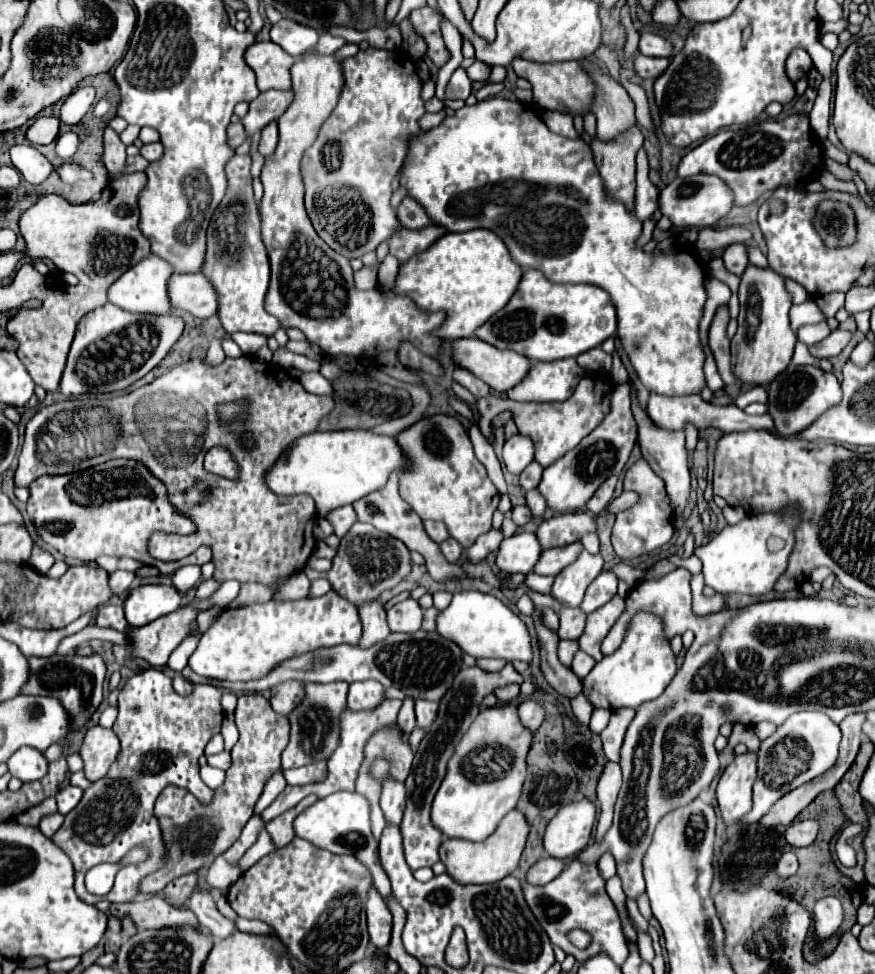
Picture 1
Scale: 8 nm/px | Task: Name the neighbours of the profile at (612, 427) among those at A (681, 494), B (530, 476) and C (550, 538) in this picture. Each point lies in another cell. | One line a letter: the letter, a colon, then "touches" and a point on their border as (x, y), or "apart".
A: touches (633, 414)
B: touches (541, 477)
C: touches (571, 510)

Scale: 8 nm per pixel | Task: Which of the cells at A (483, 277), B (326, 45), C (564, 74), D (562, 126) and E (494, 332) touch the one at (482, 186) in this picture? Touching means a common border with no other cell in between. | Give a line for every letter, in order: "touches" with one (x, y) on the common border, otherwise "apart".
A: touches (498, 236)
B: apart
C: touches (535, 107)
D: touches (552, 131)
E: touches (581, 283)

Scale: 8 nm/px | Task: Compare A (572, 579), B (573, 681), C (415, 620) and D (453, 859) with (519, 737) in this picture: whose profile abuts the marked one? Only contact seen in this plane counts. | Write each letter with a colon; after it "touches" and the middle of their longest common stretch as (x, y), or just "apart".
A: apart
B: apart
C: apart
D: touches (487, 836)

